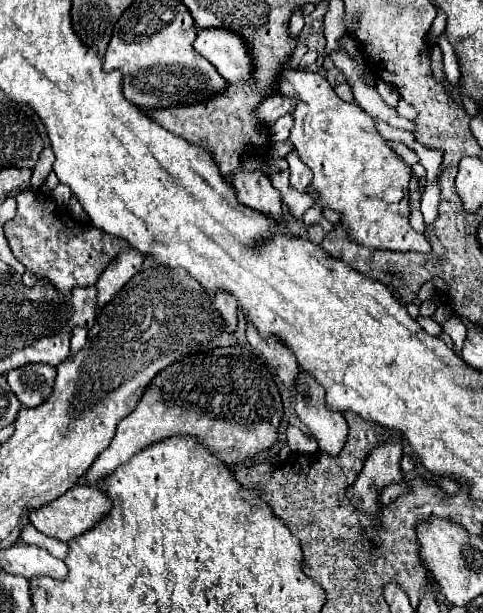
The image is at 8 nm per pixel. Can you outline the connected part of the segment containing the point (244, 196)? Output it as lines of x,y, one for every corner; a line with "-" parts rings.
239,170
233,174
231,184
237,192
237,200
265,216
271,216
275,222
283,218
281,210
281,196
279,192
271,186
269,178
263,176
259,170
255,172
245,172

